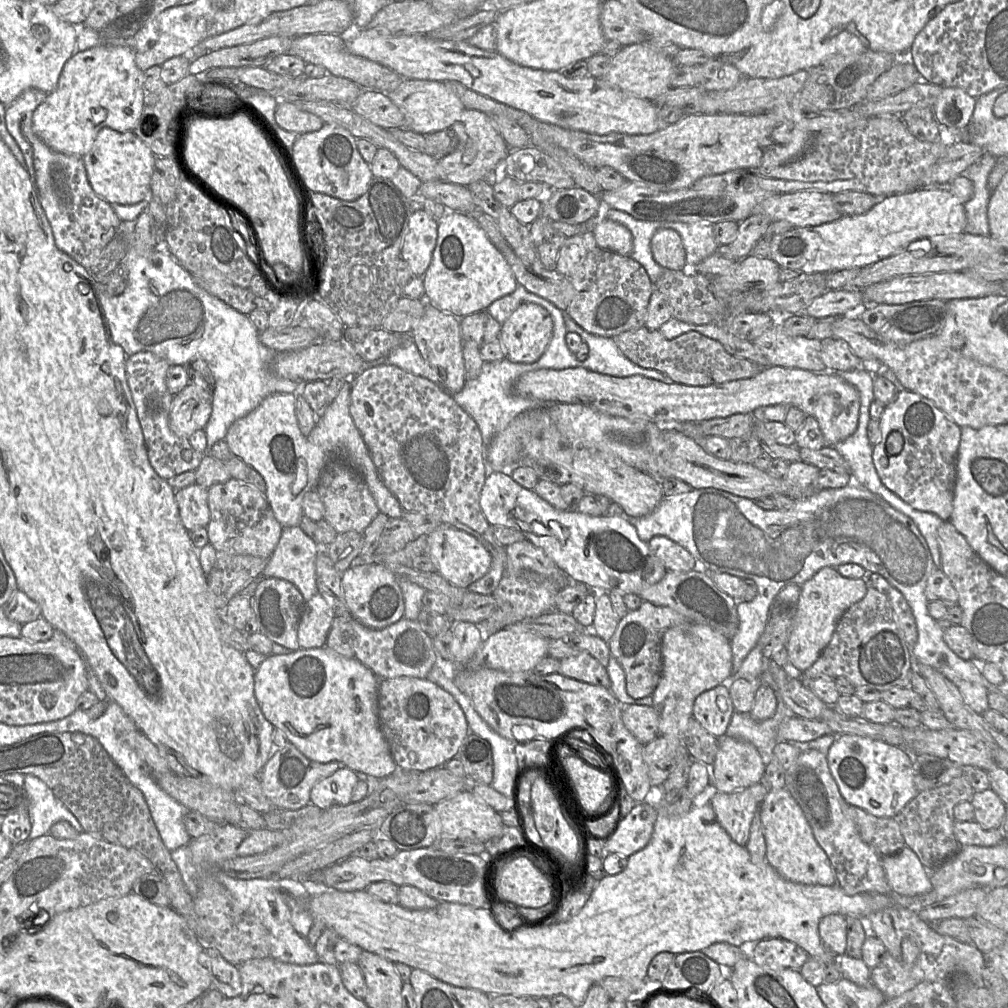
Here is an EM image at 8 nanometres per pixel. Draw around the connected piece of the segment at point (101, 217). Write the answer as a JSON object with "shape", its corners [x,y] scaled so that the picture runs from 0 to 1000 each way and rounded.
{"shape":[[[36,87],[25,89],[11,103],[5,105],[6,124],[9,132],[16,139],[25,157],[26,168],[30,172],[37,188],[39,199],[51,223],[56,244],[76,261],[89,267],[94,262],[104,244],[117,232],[122,231],[129,239],[131,222],[122,222],[114,212],[110,202],[98,195],[92,189],[82,161],[82,156],[66,154],[50,148],[33,129],[33,112],[45,100],[49,92]]]}

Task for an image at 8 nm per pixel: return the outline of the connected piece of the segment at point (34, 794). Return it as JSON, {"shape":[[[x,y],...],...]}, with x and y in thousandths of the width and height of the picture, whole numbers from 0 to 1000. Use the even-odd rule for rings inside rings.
{"shape":[[[24,769],[24,784],[29,793],[28,806],[31,813],[28,833],[49,827],[51,820],[60,814],[68,815],[78,827],[83,825],[76,812],[39,772]]]}

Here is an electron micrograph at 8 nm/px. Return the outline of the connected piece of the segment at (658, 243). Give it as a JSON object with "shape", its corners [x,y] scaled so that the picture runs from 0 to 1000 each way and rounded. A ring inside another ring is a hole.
{"shape":[[[661,226],[653,228],[646,238],[649,258],[665,268],[682,268],[681,252],[673,230]]]}

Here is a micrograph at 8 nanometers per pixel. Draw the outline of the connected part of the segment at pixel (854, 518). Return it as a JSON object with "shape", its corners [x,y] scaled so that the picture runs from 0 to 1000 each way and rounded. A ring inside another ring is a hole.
{"shape":[[[854,364],[842,368],[828,369],[839,379],[848,383],[853,392],[852,418],[849,428],[831,438],[826,443],[839,456],[842,469],[846,478],[835,484],[821,484],[810,486],[796,494],[789,496],[789,502],[783,506],[758,506],[752,503],[747,496],[727,491],[723,488],[709,484],[687,485],[683,489],[659,492],[654,501],[644,510],[637,513],[621,513],[631,524],[633,533],[643,539],[647,533],[656,531],[663,533],[683,546],[691,556],[691,563],[699,566],[721,568],[736,574],[745,574],[751,581],[751,589],[743,597],[731,597],[733,622],[729,631],[724,635],[725,643],[729,648],[729,659],[726,662],[727,674],[738,673],[746,678],[761,679],[769,687],[771,703],[767,711],[753,715],[744,707],[728,706],[720,729],[726,732],[741,735],[747,738],[756,750],[760,760],[767,752],[767,743],[771,739],[772,725],[775,717],[787,711],[787,706],[778,697],[770,678],[764,667],[763,659],[766,654],[757,651],[755,643],[745,646],[753,632],[759,625],[764,610],[765,602],[771,589],[784,579],[795,580],[803,575],[816,563],[830,563],[840,559],[852,560],[861,568],[871,568],[876,571],[884,581],[891,584],[900,595],[907,609],[911,635],[905,643],[906,655],[910,658],[922,660],[952,685],[957,696],[968,707],[974,709],[981,701],[980,684],[976,680],[974,656],[955,655],[948,650],[939,640],[936,626],[922,608],[921,594],[918,589],[920,576],[929,564],[934,564],[934,549],[930,536],[931,524],[937,518],[927,509],[912,507],[896,497],[891,491],[882,486],[874,477],[866,459],[866,443],[860,433],[863,414],[863,402],[867,398],[866,376],[867,373]]]}

